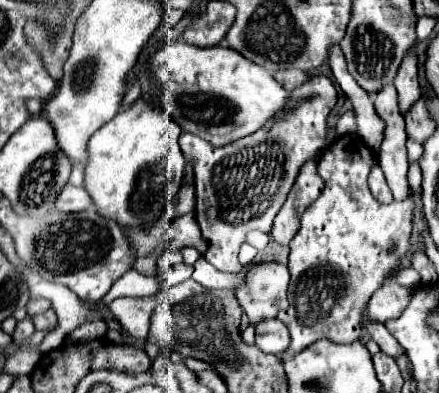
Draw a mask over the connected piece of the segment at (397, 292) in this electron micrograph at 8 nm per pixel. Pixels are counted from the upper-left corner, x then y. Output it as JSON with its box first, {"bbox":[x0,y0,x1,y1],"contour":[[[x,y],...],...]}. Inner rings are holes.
{"bbox":[364,282,412,324],"contour":[[[388,282],[378,292],[374,292],[374,296],[370,298],[364,320],[374,320],[374,322],[384,324],[386,320],[398,318],[406,310],[410,296],[412,296],[412,292],[408,288],[404,288],[396,282]]]}

